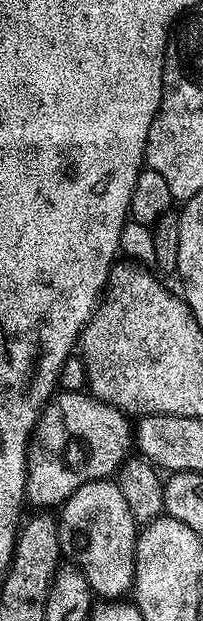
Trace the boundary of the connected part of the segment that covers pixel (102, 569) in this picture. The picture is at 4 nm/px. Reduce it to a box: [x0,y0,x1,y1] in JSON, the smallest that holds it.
[58,480,138,599]

